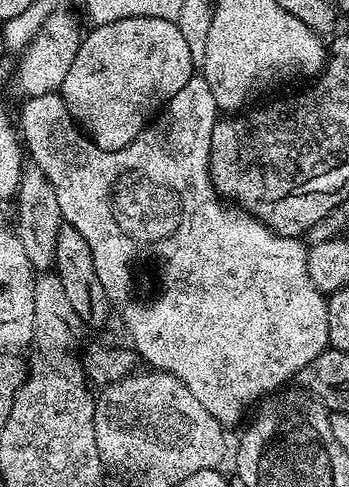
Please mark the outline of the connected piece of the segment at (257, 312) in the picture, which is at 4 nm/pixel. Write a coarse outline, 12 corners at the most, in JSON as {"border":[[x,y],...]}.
{"border":[[203,75],[122,150],[18,132],[145,365],[244,408],[328,343],[303,239],[217,196]]}

